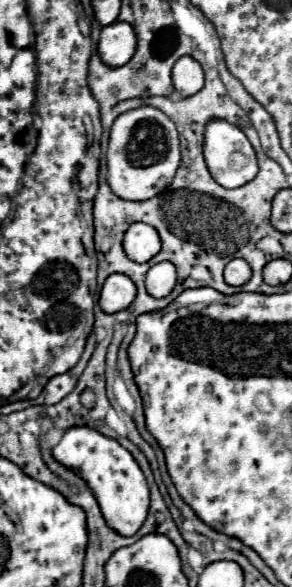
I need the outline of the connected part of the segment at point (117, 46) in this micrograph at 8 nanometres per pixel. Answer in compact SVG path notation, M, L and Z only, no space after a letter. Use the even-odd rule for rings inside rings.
M114 21L106 27L102 27L100 41L98 41L98 53L104 63L110 67L122 67L132 59L136 51L136 33L130 23Z

